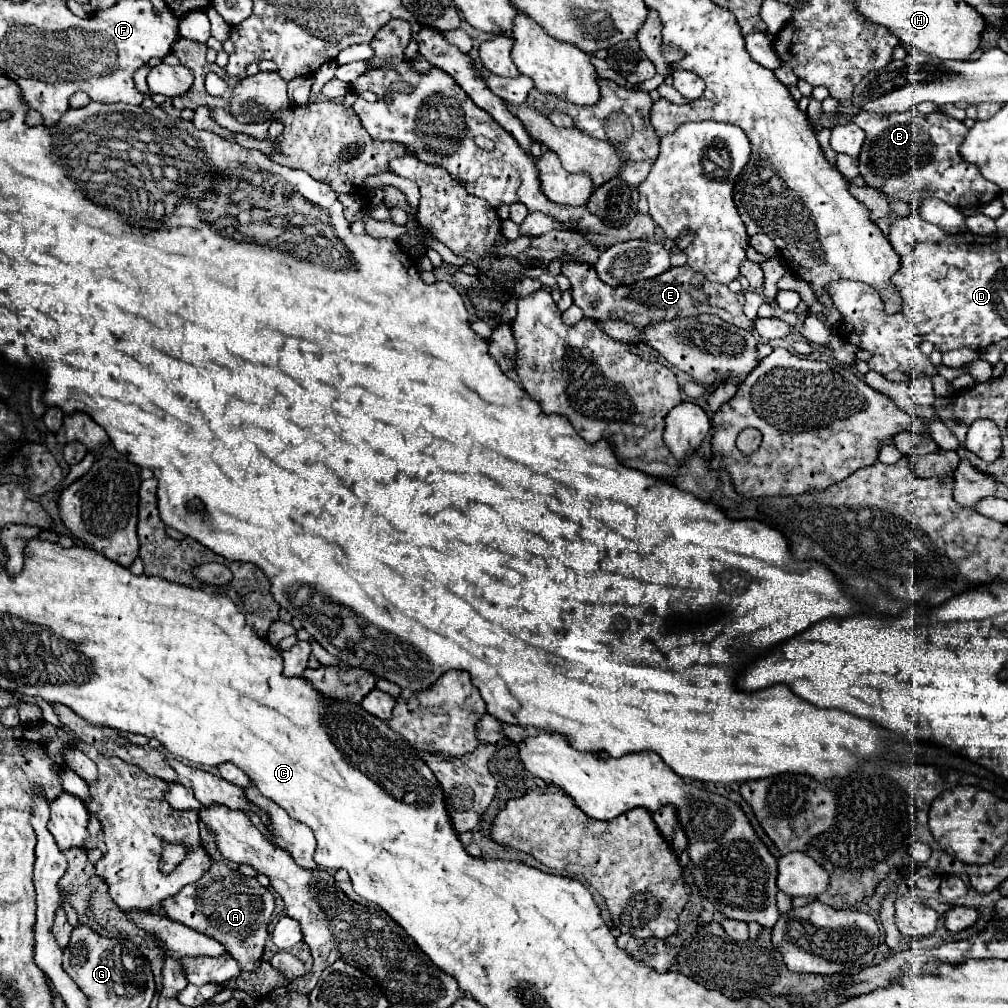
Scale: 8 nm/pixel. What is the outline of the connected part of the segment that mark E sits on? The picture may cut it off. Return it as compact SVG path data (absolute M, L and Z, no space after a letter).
M562 255L562 275L566 275L572 283L572 297L574 303L584 311L584 317L606 321L606 319L622 319L626 323L632 323L634 327L642 329L658 321L672 321L682 317L694 317L702 313L718 315L720 319L742 325L744 329L752 329L754 321L750 321L744 315L744 291L732 293L722 283L710 283L702 281L702 287L694 287L690 281L694 277L694 269L690 265L672 267L664 271L662 275L648 281L648 285L606 285L598 279L594 265L580 263L570 259L570 255Z

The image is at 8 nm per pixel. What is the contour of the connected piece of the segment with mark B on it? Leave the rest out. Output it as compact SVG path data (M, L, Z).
M860 111L852 119L866 131L866 143L860 151L860 175L868 187L874 187L890 199L904 201L906 191L926 189L932 197L958 209L984 207L1000 195L1000 187L986 181L980 169L962 159L958 147L968 135L968 127L954 117L934 111L922 115L918 111L906 113L872 113Z

